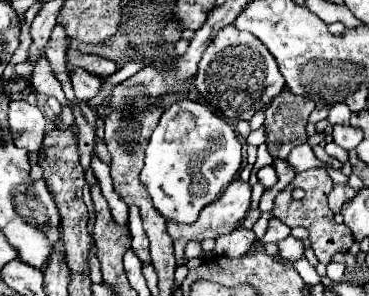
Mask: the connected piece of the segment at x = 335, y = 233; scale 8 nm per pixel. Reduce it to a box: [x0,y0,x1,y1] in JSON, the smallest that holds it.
[273,169,353,265]

